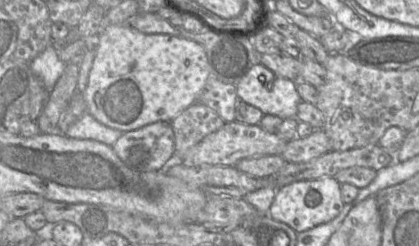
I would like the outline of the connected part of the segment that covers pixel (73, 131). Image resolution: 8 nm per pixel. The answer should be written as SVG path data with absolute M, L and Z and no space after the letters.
M86 112L71 124L63 134L70 138L96 140L112 147L123 133L121 130L100 123Z

